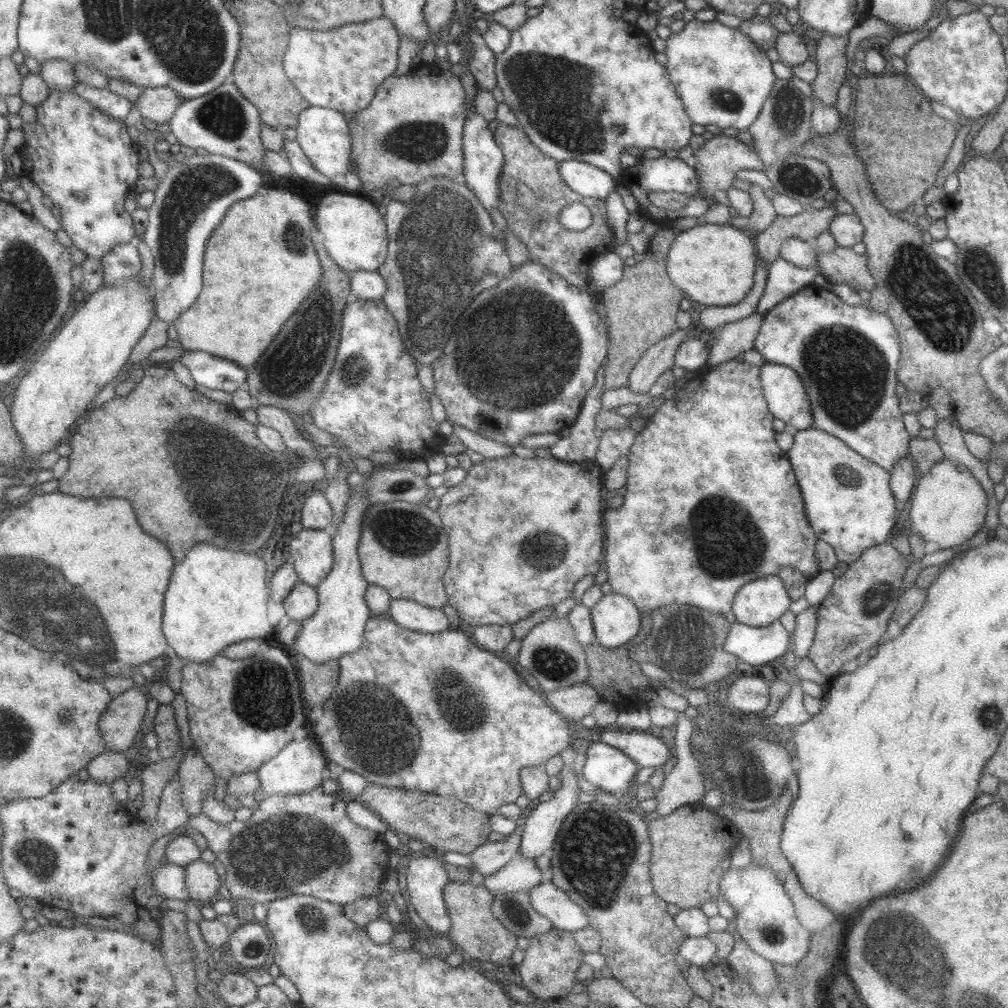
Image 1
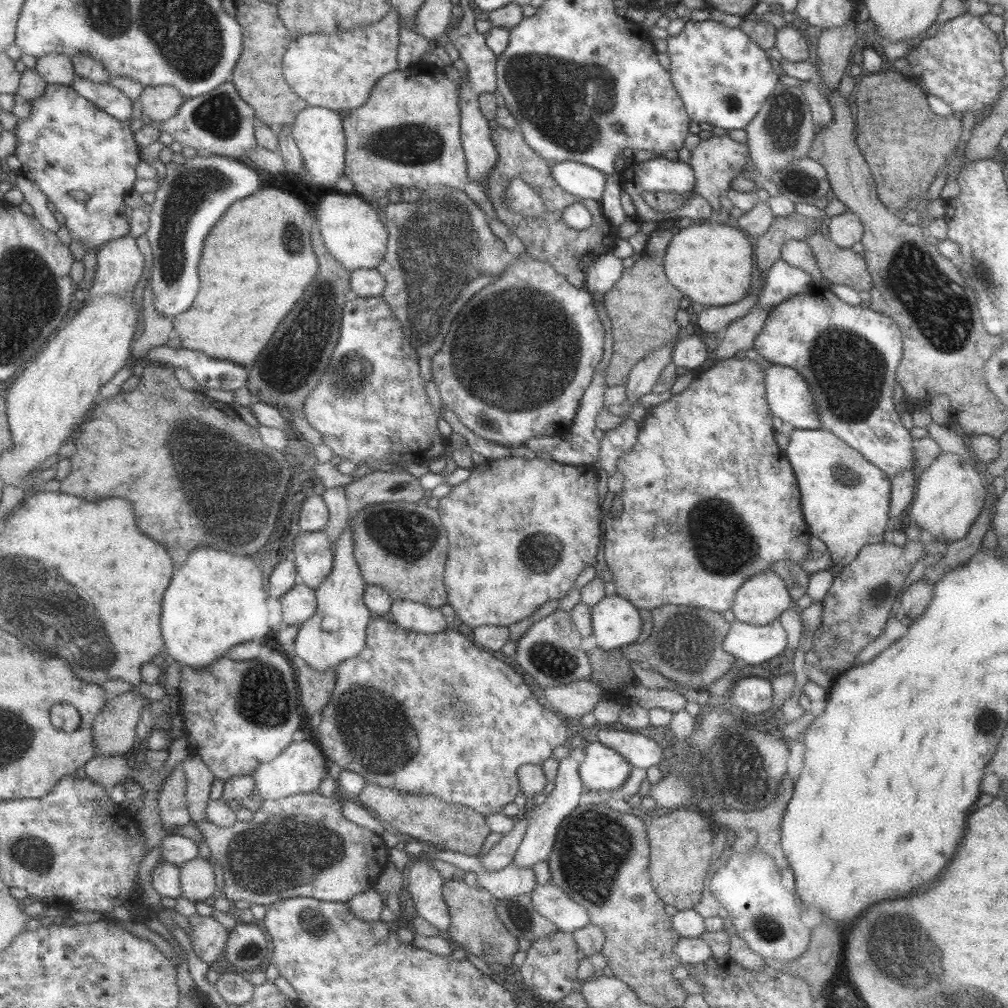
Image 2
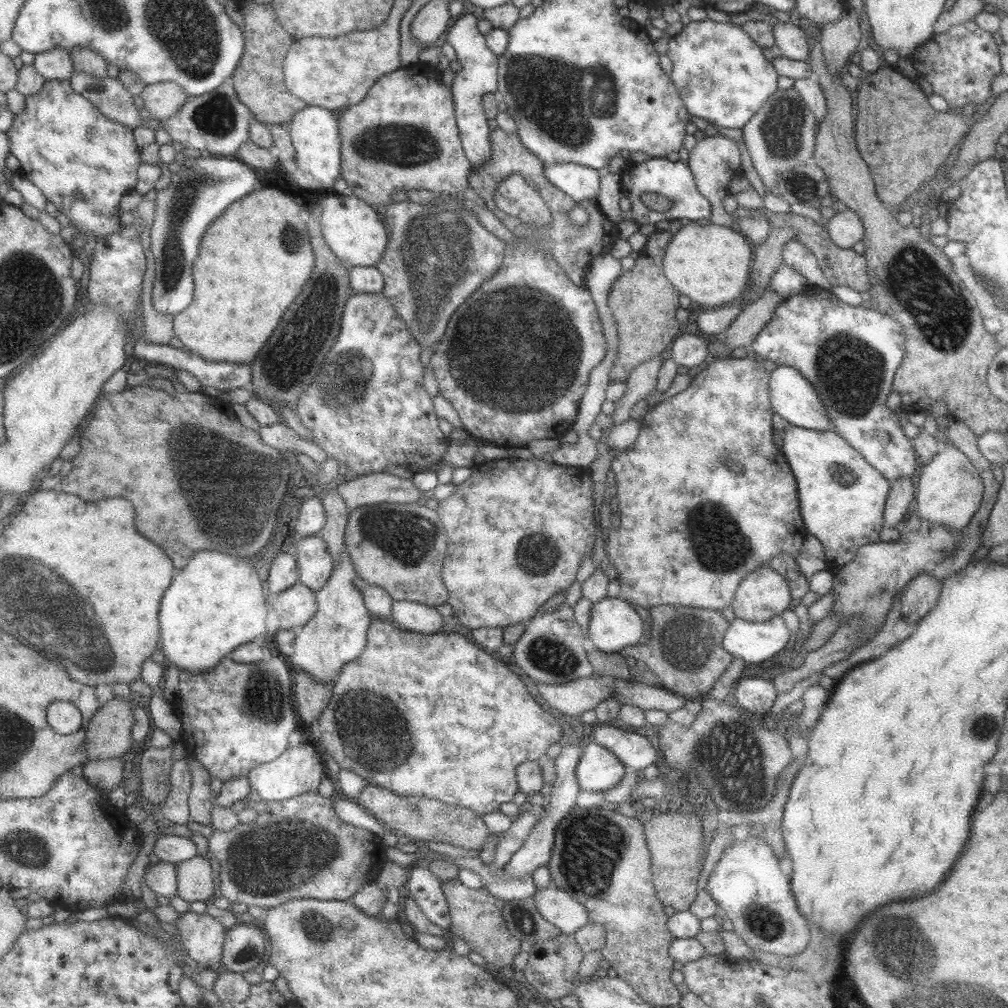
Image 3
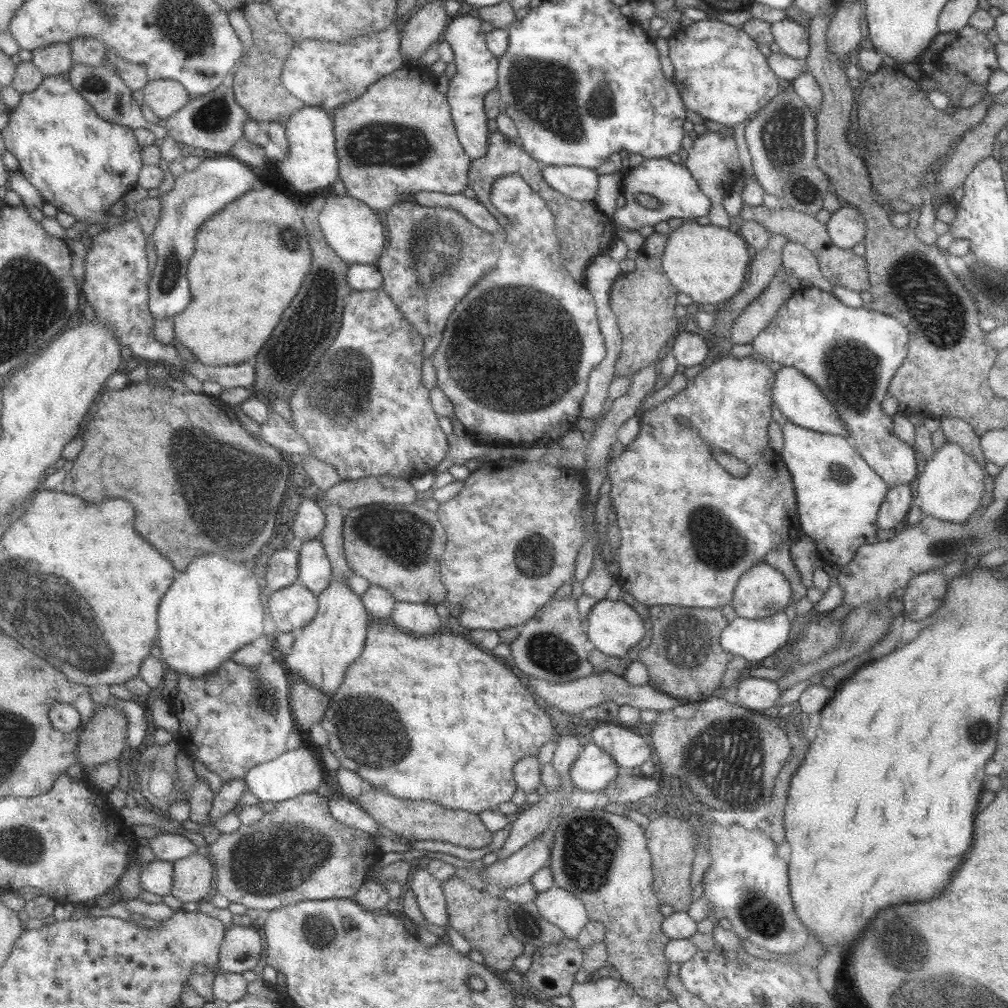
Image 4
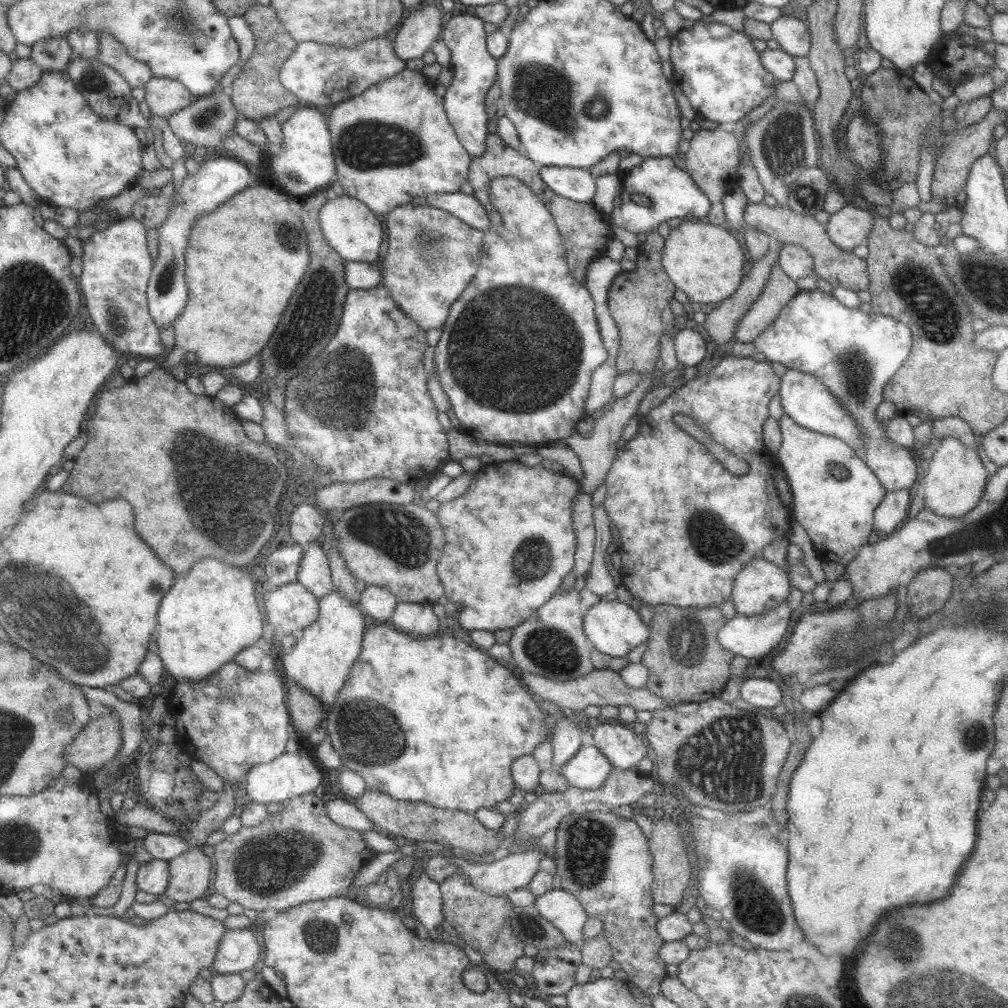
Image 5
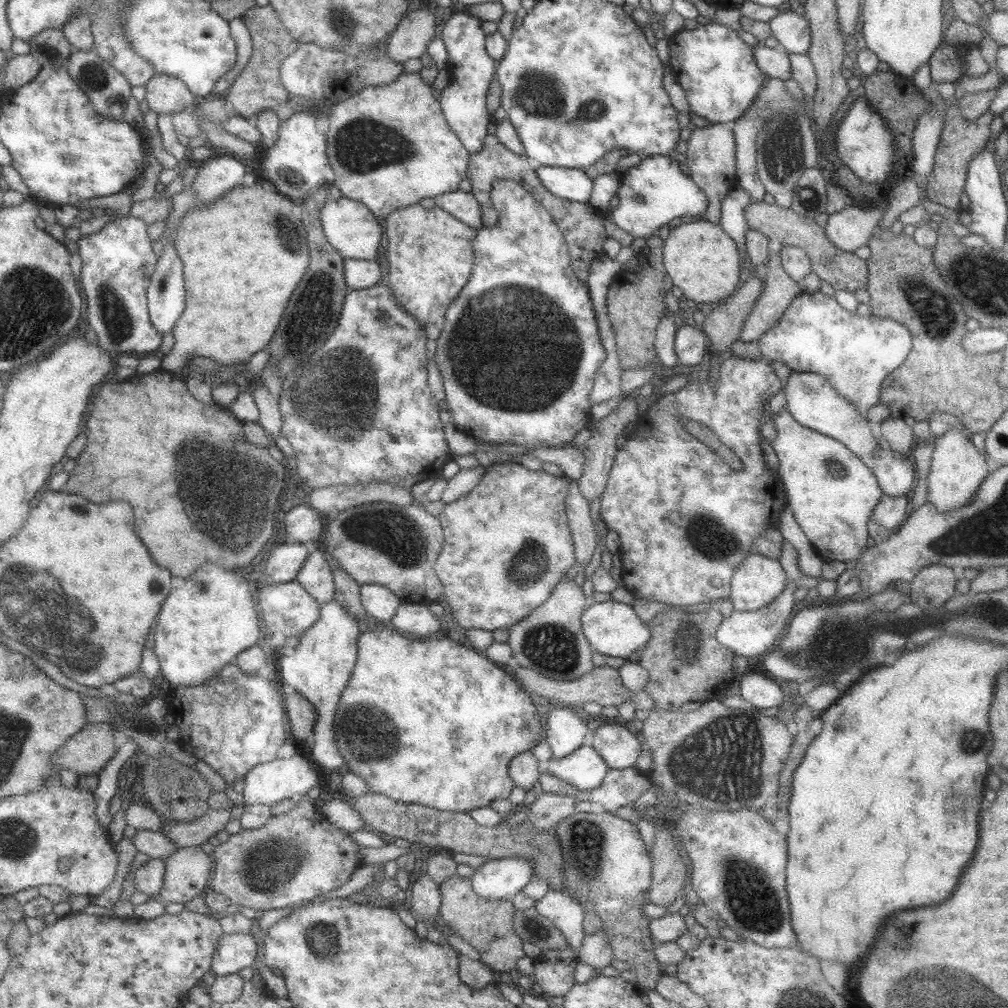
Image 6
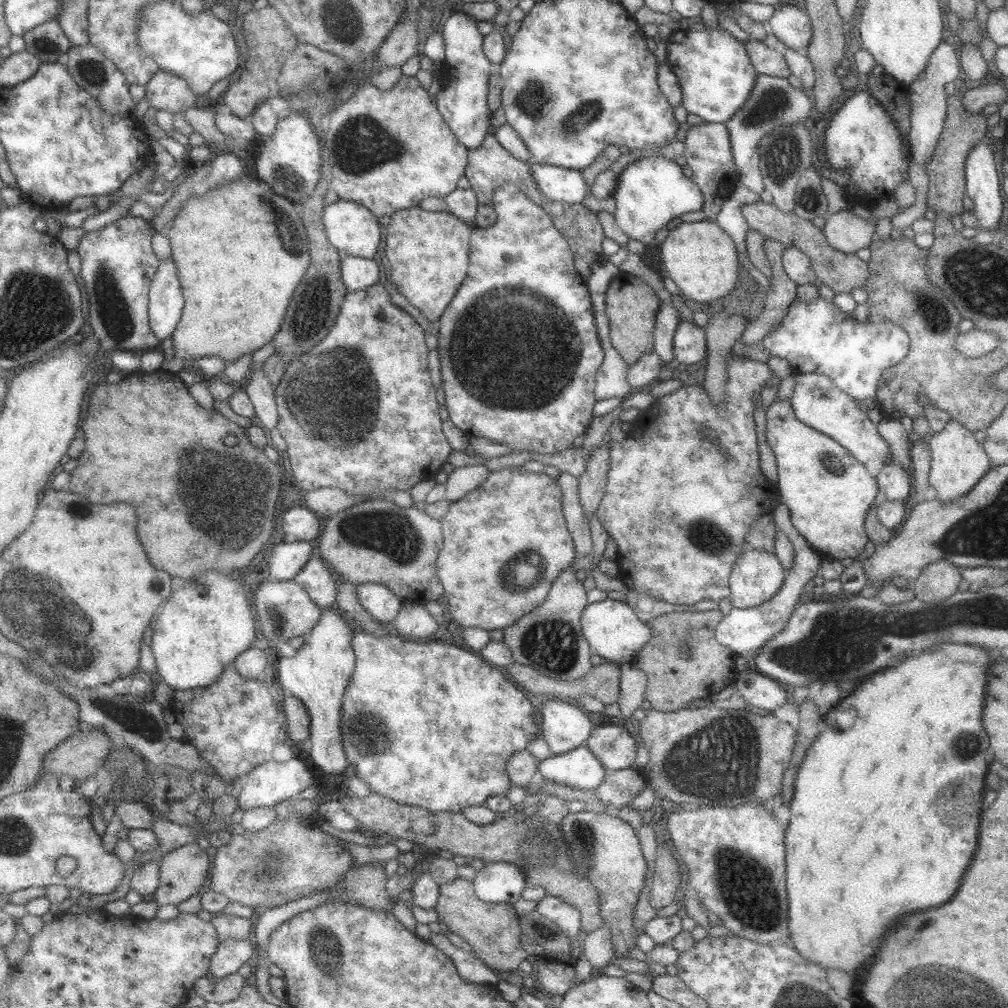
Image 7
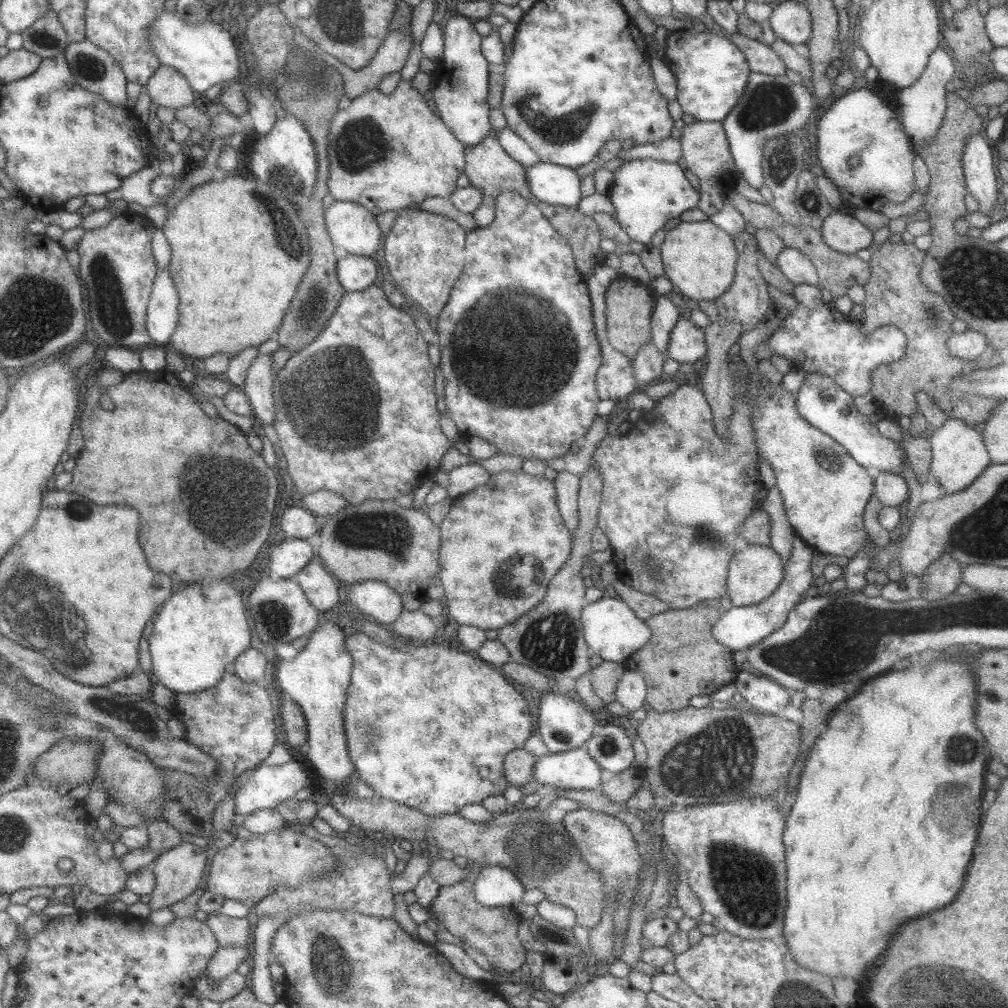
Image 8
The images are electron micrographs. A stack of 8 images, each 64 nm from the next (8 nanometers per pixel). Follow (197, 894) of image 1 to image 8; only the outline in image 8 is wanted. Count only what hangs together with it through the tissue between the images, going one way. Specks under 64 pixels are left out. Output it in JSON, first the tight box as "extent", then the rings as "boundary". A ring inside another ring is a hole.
{"extent":[148,842,210,910],"boundary":[[[184,842],[166,854],[159,856],[152,866],[158,879],[156,890],[154,890],[154,894],[150,895],[151,899],[148,902],[153,910],[162,910],[162,908],[169,907],[171,904],[176,904],[176,902],[192,896],[204,882],[208,858],[210,856],[208,856],[206,849],[192,842]]]}

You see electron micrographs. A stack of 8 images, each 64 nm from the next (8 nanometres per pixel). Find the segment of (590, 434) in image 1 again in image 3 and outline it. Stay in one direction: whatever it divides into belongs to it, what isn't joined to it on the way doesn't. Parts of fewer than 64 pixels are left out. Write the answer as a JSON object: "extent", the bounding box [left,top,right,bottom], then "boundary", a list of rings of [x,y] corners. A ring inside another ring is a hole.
{"extent":[553,253,624,467],"boundary":[[[610,253],[599,255],[591,262],[587,274],[588,290],[591,290],[592,298],[595,298],[596,306],[599,306],[600,318],[603,321],[603,330],[606,334],[607,341],[607,356],[595,366],[591,373],[591,384],[588,385],[588,392],[584,395],[580,416],[576,423],[575,429],[580,433],[581,439],[578,444],[564,444],[560,450],[553,453],[554,462],[564,466],[588,467],[596,458],[599,457],[601,451],[597,440],[592,439],[588,435],[588,429],[594,420],[598,418],[598,414],[602,414],[602,404],[607,399],[607,386],[611,384],[611,370],[615,365],[616,357],[619,355],[619,329],[616,326],[615,315],[611,311],[610,294],[615,282],[619,280],[619,276],[623,273],[624,269],[620,265],[620,259],[612,257]]]}

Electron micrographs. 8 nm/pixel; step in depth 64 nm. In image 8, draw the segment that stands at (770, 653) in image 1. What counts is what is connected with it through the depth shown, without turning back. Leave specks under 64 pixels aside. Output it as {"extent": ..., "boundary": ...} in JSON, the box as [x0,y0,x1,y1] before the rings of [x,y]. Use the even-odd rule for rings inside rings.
{"extent":[711,535,815,651],"boundary":[[[795,535],[793,541],[793,550],[790,554],[790,560],[783,564],[784,580],[773,594],[764,599],[760,604],[751,606],[733,607],[728,612],[722,612],[720,620],[713,626],[711,633],[713,637],[720,643],[729,646],[733,651],[746,651],[749,646],[758,644],[768,634],[773,633],[777,628],[784,625],[788,618],[788,614],[796,608],[806,593],[811,592],[812,584],[812,558],[815,549],[810,547],[802,538]]]}

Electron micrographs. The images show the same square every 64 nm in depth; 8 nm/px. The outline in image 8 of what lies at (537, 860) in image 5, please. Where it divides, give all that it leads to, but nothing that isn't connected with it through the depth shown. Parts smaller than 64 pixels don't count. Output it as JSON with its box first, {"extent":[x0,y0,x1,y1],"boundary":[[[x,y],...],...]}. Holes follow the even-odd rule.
{"extent":[477,866,527,906],"boundary":[[[505,866],[478,869],[477,898],[488,906],[516,906],[524,902],[527,886],[518,874]]]}

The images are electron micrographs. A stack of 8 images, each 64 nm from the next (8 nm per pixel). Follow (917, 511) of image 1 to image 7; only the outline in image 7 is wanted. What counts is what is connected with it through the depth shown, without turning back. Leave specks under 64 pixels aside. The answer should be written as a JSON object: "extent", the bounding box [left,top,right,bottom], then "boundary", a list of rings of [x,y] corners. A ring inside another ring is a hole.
{"extent":[929,419,992,503],"boundary":[[[954,419],[932,436],[929,441],[931,448],[931,471],[929,481],[937,490],[936,499],[943,503],[954,502],[964,496],[992,467],[991,458],[985,448],[978,443],[971,430]]]}

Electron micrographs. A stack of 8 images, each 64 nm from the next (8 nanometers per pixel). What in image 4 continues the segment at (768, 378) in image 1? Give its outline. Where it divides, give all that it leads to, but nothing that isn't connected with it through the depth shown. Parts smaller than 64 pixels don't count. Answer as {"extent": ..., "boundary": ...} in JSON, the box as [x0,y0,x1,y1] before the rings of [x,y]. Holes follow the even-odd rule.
{"extent":[773,366,851,440],"boundary":[[[784,366],[775,373],[773,402],[788,421],[792,421],[798,426],[814,432],[834,434],[851,440],[849,430],[845,428],[845,422],[841,420],[841,416],[824,394],[824,391],[812,378],[793,366]]]}

